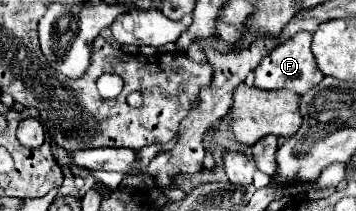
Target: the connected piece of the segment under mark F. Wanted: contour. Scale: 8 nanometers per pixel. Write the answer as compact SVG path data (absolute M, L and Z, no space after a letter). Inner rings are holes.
M299 32L295 34L289 42L277 46L269 56L261 60L261 64L255 68L255 86L263 90L279 90L287 88L297 94L309 92L313 86L321 82L323 74L317 70L315 58L311 54L311 34L309 32Z

